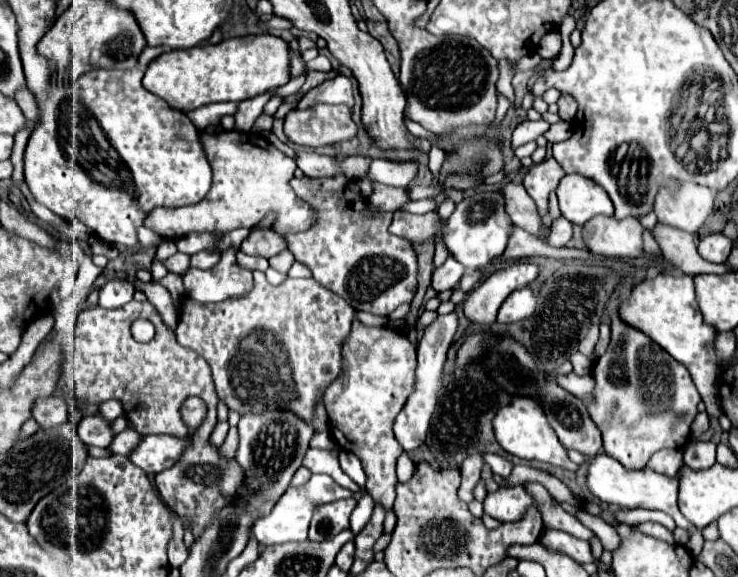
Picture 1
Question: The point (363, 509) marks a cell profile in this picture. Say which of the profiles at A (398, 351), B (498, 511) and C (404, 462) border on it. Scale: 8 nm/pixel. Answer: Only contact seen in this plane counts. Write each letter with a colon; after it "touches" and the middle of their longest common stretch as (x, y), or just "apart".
A: touches (369, 496)
B: apart
C: apart

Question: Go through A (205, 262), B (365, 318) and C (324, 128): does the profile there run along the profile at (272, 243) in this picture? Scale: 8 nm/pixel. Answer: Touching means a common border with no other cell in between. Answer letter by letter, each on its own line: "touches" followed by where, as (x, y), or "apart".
A: apart
B: apart
C: apart

